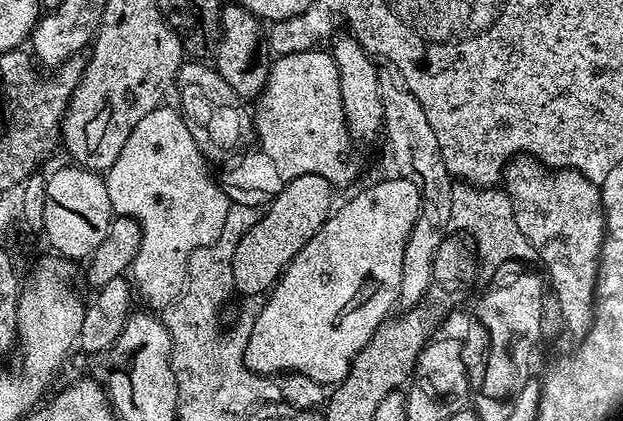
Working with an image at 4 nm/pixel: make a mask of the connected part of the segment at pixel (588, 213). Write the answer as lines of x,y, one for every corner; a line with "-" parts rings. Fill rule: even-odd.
522,154
505,165
503,188
513,203
515,221
524,237
537,251
539,264
545,267
544,275
551,285
551,292
558,298
568,331
574,332
574,337
577,338
584,336
589,331
593,318
597,269
601,262
601,247
605,241
605,213
601,211
600,187
594,181
588,180
582,172
574,172
572,168
553,171

